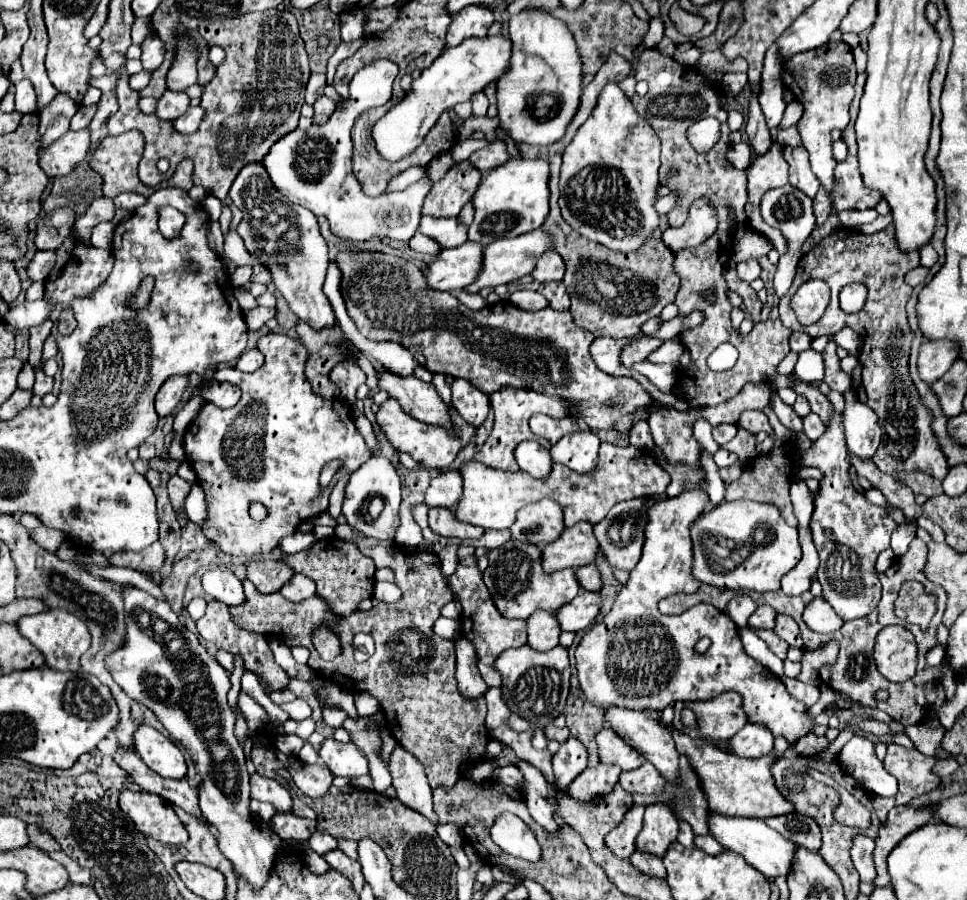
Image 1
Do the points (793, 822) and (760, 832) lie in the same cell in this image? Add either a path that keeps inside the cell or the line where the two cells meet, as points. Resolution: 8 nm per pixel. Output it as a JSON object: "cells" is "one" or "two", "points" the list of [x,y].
{"cells":"two","points":[[765,820],[765,822],[772,829],[775,829],[778,833],[780,833],[782,837],[785,837],[788,841],[793,841],[795,843]]}

